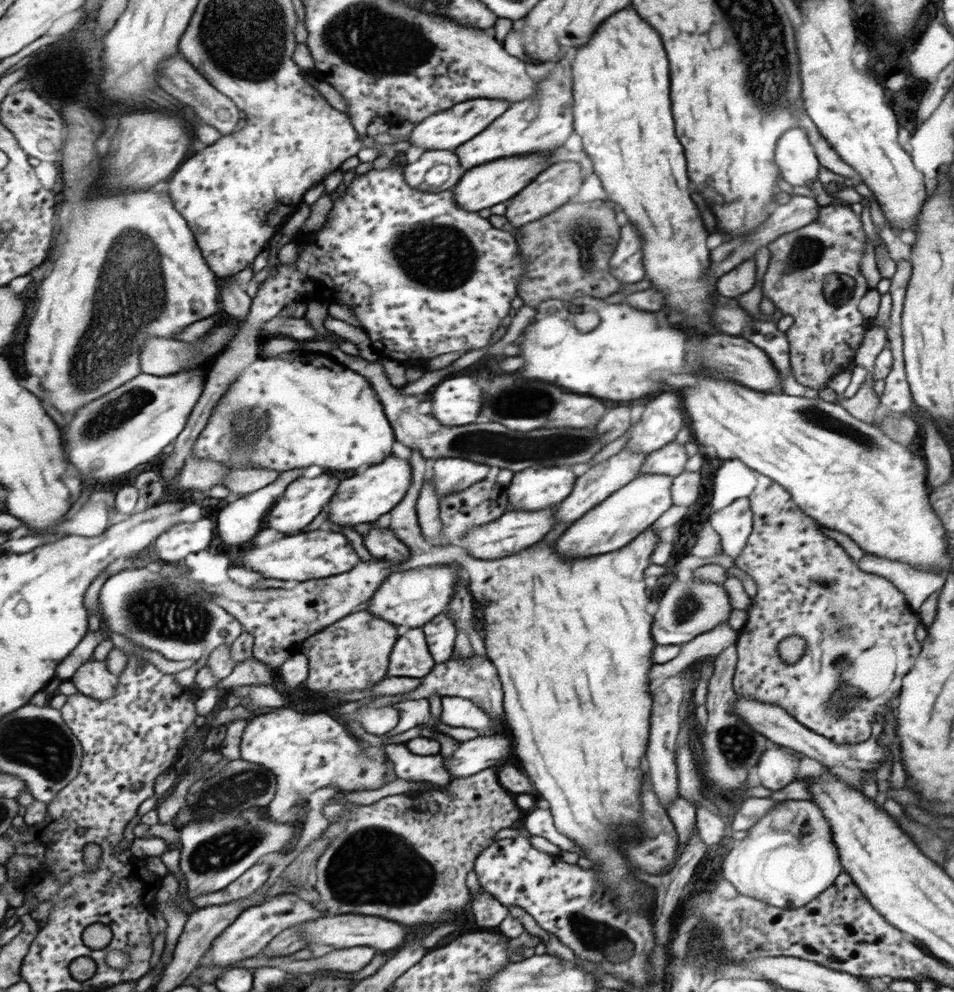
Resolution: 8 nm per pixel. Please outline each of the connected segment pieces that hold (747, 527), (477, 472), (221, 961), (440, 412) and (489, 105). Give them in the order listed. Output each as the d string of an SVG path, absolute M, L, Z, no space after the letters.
M748 497L735 499L725 508L712 512L706 523L719 535L722 553L734 560L746 545L752 529Z
M440 458L436 459L433 466L432 481L439 496L442 497L452 492L459 492L485 479L489 467L486 464L477 464L462 458Z
M280 893L261 905L253 905L245 909L231 926L225 929L212 944L211 966L227 966L247 958L257 956L264 948L284 930L308 920L323 916L322 910L316 910L309 902L303 901L292 893Z
M469 376L449 378L432 394L432 414L445 426L471 424L479 416L481 390Z
M475 99L471 101L459 102L451 108L429 115L423 122L417 123L410 133L409 142L411 146L417 146L425 151L430 150L450 150L461 146L479 134L481 130L488 128L497 116L507 110L509 103L505 99Z

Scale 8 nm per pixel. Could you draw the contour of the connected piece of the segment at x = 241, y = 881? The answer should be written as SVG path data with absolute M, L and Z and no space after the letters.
M267 865L255 866L235 882L232 882L227 889L204 894L192 902L197 908L203 908L215 904L229 904L230 902L252 896L257 892L257 888L261 888L265 884L265 880L269 878L269 869L270 867Z

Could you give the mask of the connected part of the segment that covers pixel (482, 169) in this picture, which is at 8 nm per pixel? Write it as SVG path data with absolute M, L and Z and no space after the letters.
M543 152L529 153L521 157L501 157L487 164L474 166L461 175L455 186L452 186L456 205L467 212L477 213L481 208L508 201L522 188L525 188L542 170L548 167L548 154Z

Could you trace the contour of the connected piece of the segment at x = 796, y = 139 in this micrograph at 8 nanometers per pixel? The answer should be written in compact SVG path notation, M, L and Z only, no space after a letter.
M793 126L777 140L774 157L787 184L809 186L817 180L820 164L802 128Z

